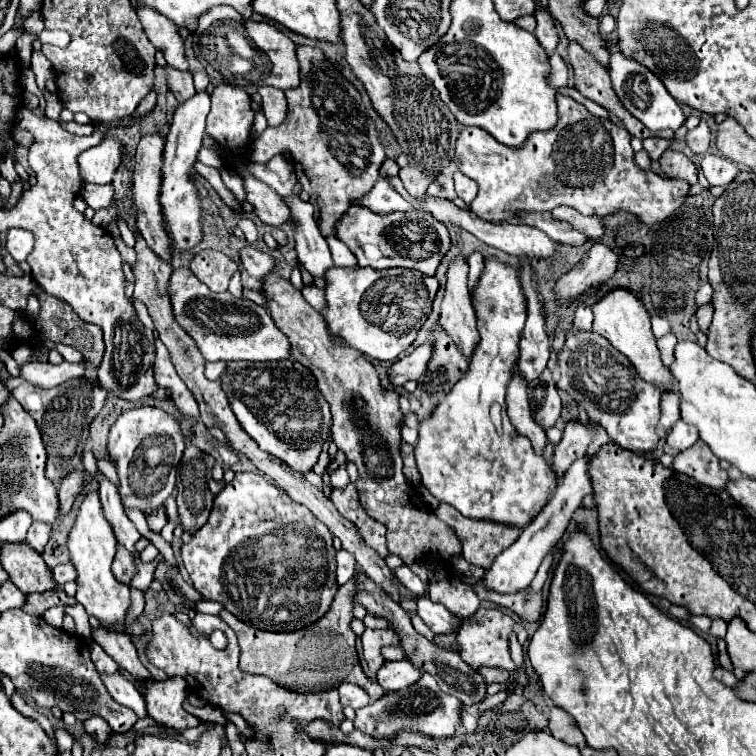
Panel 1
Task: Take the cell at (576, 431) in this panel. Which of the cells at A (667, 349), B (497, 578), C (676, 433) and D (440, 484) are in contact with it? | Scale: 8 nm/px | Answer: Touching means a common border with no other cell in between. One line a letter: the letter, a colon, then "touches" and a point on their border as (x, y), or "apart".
A: apart
B: touches (569, 466)
C: apart
D: touches (554, 473)

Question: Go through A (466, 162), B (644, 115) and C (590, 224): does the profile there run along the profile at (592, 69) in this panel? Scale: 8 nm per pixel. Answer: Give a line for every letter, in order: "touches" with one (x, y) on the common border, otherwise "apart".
A: touches (626, 130)
B: touches (629, 111)
C: apart

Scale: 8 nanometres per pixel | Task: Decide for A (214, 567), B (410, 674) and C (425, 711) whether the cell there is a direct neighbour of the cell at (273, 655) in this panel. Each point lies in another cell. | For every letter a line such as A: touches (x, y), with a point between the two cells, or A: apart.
A: touches (281, 631)
B: touches (381, 687)
C: touches (379, 698)

